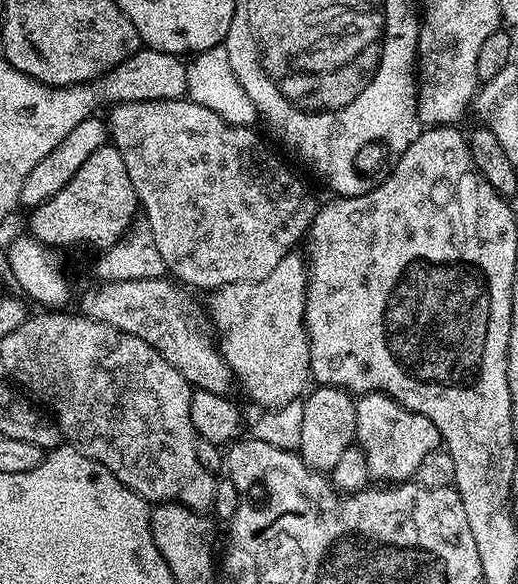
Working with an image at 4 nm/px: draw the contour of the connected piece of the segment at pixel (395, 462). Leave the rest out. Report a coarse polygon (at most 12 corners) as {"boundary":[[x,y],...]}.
{"boundary":[[386,393],[355,404],[355,439],[379,483],[410,481],[437,427]]}

